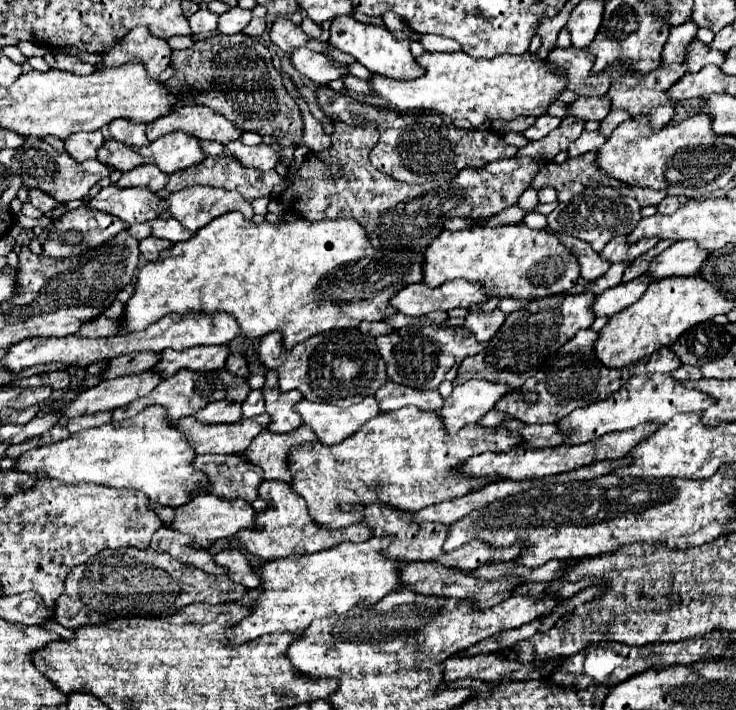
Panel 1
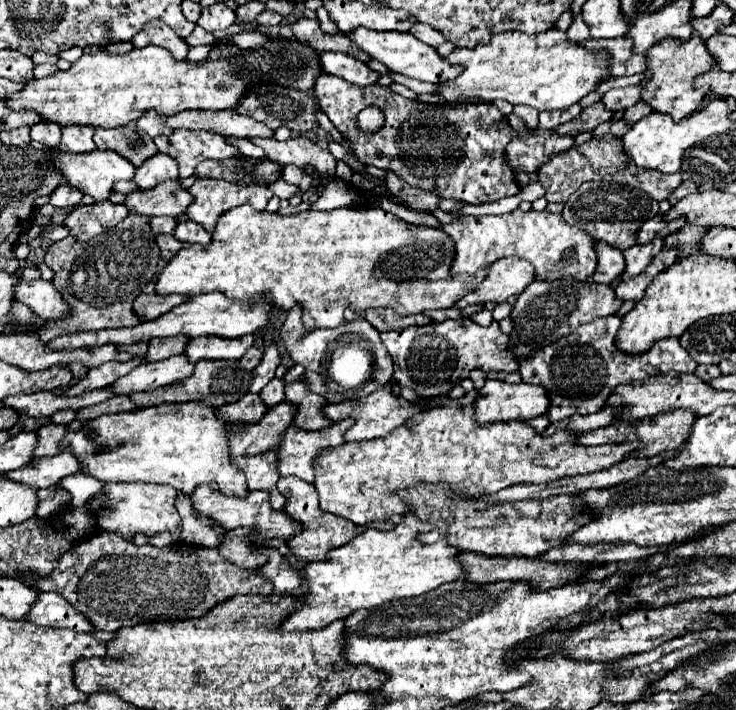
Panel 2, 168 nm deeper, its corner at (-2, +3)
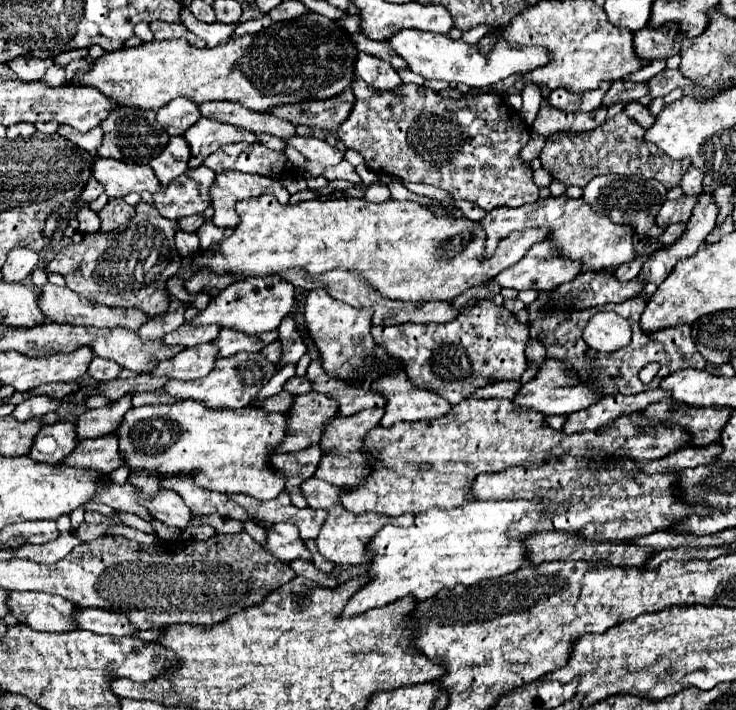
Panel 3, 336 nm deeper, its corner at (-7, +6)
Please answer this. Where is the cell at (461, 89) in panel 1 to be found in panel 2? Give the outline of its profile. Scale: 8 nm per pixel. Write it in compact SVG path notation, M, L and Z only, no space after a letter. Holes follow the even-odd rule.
M548 29L538 35L526 35L520 31L492 35L490 43L478 43L474 49L458 47L446 59L450 63L464 65L464 71L460 77L440 85L440 95L452 105L458 101L468 101L468 99L490 101L490 103L496 99L504 99L512 105L518 105L518 103L530 105L538 111L566 109L566 107L578 103L590 91L594 91L594 87L598 83L610 79L610 53L608 51L590 51L590 49L582 47L580 43L570 43L568 35L560 29Z

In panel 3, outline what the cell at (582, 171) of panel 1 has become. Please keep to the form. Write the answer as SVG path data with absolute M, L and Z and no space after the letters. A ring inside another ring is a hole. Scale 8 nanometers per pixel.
M625 112L603 122L599 128L591 130L589 134L555 134L547 138L547 144L539 156L543 168L551 174L553 180L563 182L565 186L579 186L585 188L593 176L599 174L625 174L625 176L641 176L641 178L655 178L667 190L679 186L683 174L687 172L691 160L671 160L663 150L643 142L645 130L633 122Z

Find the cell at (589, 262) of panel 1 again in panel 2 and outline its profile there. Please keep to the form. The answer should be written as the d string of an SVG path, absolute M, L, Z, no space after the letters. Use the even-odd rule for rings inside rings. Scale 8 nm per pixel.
M606 241L598 243L598 269L594 273L596 283L614 283L622 275L626 263L622 249L608 245Z

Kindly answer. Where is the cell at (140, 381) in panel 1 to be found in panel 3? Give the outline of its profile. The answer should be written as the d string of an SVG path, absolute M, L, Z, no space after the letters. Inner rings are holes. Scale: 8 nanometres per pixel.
M201 344L193 348L181 350L175 358L159 362L155 370L151 370L151 376L165 376L175 380L195 380L207 376L215 366L215 346L213 344Z

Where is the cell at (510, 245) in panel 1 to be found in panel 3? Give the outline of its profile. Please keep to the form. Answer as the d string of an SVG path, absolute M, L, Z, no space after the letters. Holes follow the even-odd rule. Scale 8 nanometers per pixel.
M565 194L559 198L539 198L531 206L519 206L519 208L495 208L487 212L487 216L479 222L487 234L485 240L485 256L491 258L497 244L507 238L507 234L515 230L525 230L525 228L537 228L537 226L547 226L549 236L547 240L555 244L555 250L563 256L569 258L571 262L581 262L585 270L611 270L617 268L625 262L631 262L635 258L633 250L633 230L631 226L619 226L613 224L607 214L597 214L589 208L587 202L581 198L571 200Z

